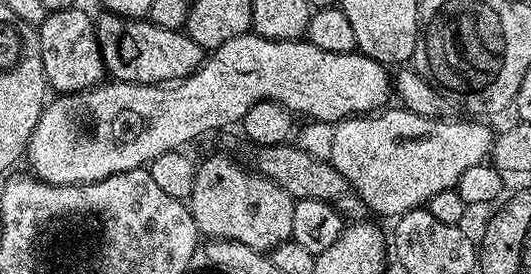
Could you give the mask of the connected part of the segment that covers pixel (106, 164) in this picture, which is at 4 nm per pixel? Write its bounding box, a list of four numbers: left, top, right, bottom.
[24,31,392,185]

